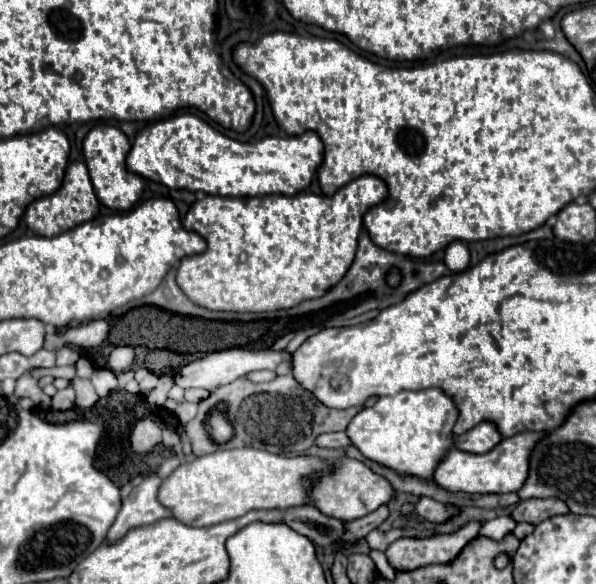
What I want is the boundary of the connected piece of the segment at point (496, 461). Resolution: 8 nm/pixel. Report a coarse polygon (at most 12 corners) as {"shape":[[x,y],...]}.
{"shape":[[520,432],[486,454],[450,448],[434,480],[452,492],[518,492],[528,452],[548,432]]}

